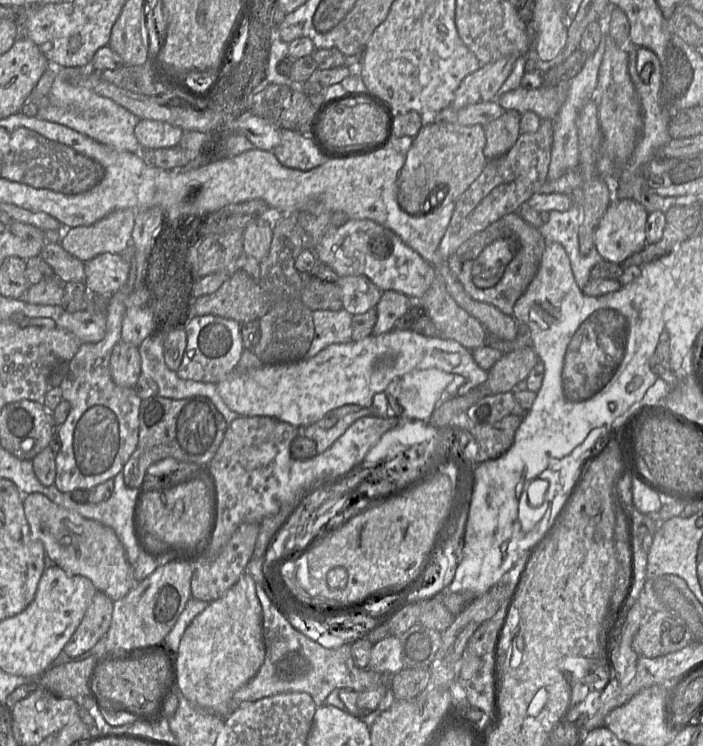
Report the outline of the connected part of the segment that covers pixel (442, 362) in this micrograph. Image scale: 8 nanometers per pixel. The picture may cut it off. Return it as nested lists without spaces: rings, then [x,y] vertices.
[[[394,328],[381,335],[371,334],[362,340],[331,344],[315,356],[300,361],[264,364],[255,369],[236,368],[216,386],[224,403],[240,416],[266,416],[303,428],[315,424],[329,411],[347,404],[370,408],[374,395],[385,391],[391,382],[407,373],[429,368],[438,368],[440,371],[462,376],[464,383],[458,387],[457,396],[469,393],[488,378],[488,371],[477,365],[471,350],[456,341],[443,337],[424,336],[414,330]]]

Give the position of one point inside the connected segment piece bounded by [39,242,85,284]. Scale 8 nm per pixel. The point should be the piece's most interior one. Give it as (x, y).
(67, 268)

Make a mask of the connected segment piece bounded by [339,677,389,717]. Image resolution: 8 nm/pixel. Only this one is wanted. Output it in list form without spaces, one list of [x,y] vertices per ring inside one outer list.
[[[389,677],[386,678],[386,686],[373,687],[364,691],[340,689],[339,697],[347,711],[357,717],[364,717],[374,711],[381,701],[388,696]]]

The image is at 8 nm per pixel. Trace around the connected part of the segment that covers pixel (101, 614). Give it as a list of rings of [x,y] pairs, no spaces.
[[[97,592],[85,615],[63,648],[71,659],[79,659],[106,635],[112,620],[114,601],[105,593]]]

